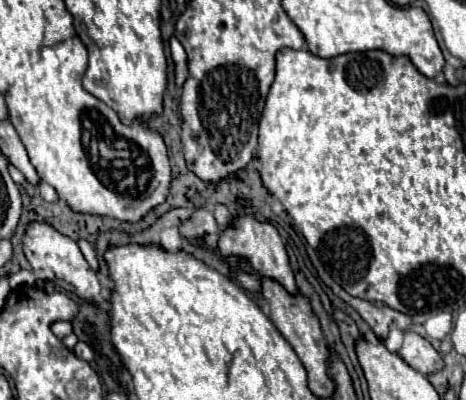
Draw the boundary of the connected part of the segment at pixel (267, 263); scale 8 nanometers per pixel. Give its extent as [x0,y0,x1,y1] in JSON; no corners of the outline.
[217,213,297,291]

